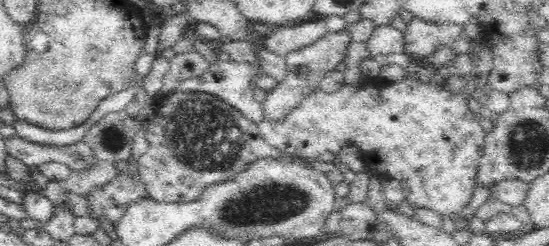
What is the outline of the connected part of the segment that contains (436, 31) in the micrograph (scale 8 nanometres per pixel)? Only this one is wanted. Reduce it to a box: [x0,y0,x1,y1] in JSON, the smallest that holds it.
[404,17,465,65]

